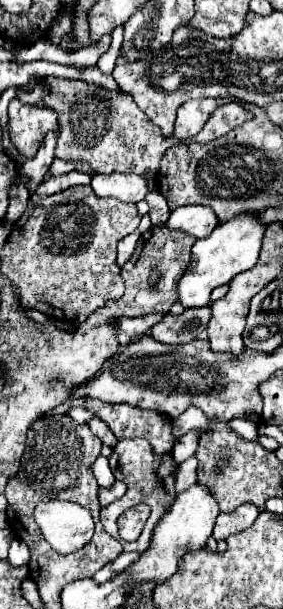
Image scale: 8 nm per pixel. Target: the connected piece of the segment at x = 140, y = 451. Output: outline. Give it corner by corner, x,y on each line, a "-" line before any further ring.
123,439
119,441
115,447
113,447
113,455
109,457
109,465
111,465
111,471
113,475
127,483
127,493
125,497
121,497
119,501
107,505
105,509
101,509
101,523
105,527
105,531
115,537
117,541
121,541
119,533
117,533
117,519
123,511
127,511
129,507
137,505
137,503
147,503
151,507
151,515
143,527
143,533
137,541
133,543
127,543
127,541
121,541
123,549
125,551
145,551
149,547
149,537
151,537
151,531
155,527
155,523
159,521
163,509
173,501
175,497
175,475
177,475
177,461
173,457
173,453
163,453
163,455
157,455
153,453
149,441
145,439

